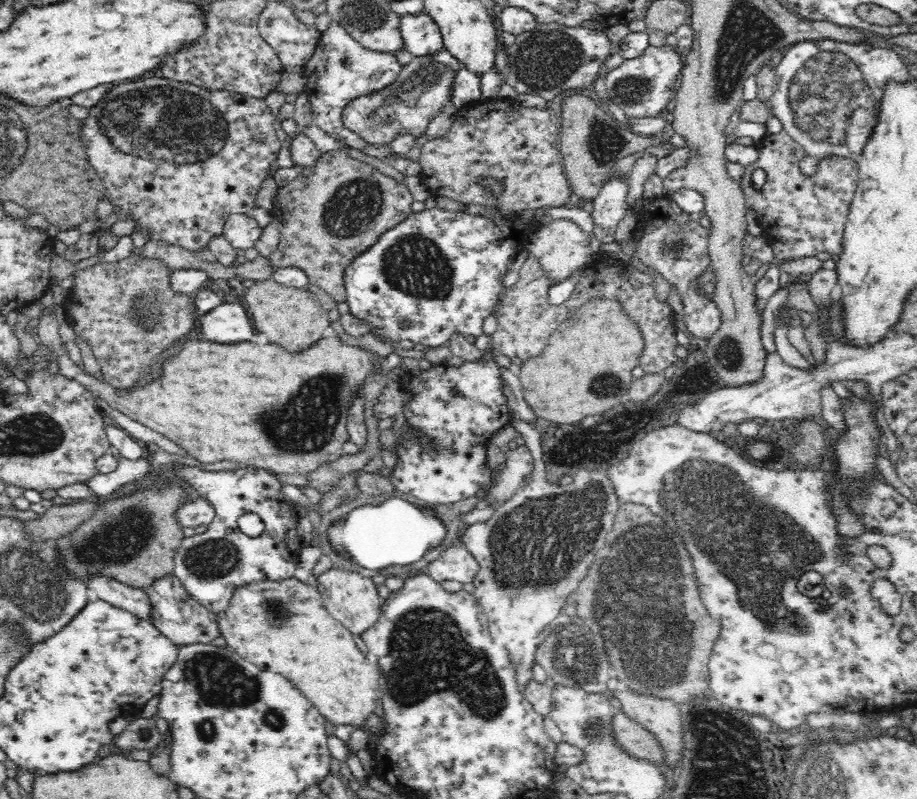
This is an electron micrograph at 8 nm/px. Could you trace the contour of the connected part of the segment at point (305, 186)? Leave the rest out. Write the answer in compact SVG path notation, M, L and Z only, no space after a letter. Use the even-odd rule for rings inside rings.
M330 150L313 165L304 166L298 178L279 188L274 208L273 223L280 231L278 249L269 257L275 267L296 267L306 273L309 284L325 290L337 304L345 301L344 274L348 264L365 254L380 240L380 236L412 216L411 191L402 183L384 176L377 169L360 160L350 158L342 150Z

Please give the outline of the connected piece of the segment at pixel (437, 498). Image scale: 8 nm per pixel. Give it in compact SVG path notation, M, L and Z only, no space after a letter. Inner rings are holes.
M490 346L484 349L480 360L468 360L456 370L447 365L432 365L428 372L408 377L404 390L413 398L401 413L403 429L410 425L420 427L424 429L425 437L406 439L406 444L400 448L400 456L389 476L396 490L428 504L450 504L475 497L492 482L492 471L484 465L488 440L513 419L504 395L500 368ZM441 372L448 374L448 382L456 384L452 392L446 386L440 386Z

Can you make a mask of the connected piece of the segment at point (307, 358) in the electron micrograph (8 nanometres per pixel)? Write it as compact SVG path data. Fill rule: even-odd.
M56 310L52 312L42 312L42 316L38 318L38 326L36 327L37 336L40 337L42 344L52 352L52 357L58 359L59 370L58 373L62 374L66 378L77 381L81 385L84 385L86 389L92 392L93 396L99 396L100 398L109 402L113 409L120 411L123 415L126 415L131 420L136 421L154 431L164 434L168 439L175 442L178 447L187 451L190 456L198 460L200 463L216 463L223 460L230 460L235 463L244 463L245 465L267 469L269 472L277 474L304 474L308 475L310 472L318 470L324 464L329 464L341 459L342 444L349 442L349 432L347 431L348 416L352 408L352 402L356 400L357 396L360 396L360 390L363 390L364 379L368 376L370 369L372 368L373 360L376 357L376 353L372 351L366 351L358 347L346 345L342 342L342 339L338 337L338 334L328 332L324 338L317 340L306 352L284 352L284 348L276 346L276 344L254 344L250 341L240 341L240 344L222 344L214 341L208 341L205 339L189 339L188 344L184 344L184 348L176 354L176 358L170 357L168 364L164 364L164 376L148 386L142 385L132 388L132 392L126 394L116 393L110 384L100 379L97 375L89 375L85 373L76 362L73 362L68 355L66 345L62 341L60 336L60 322L58 322L58 316L56 316Z

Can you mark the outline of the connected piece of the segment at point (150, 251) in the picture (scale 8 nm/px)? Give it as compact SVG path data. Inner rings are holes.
M153 238L148 240L144 245L142 253L164 260L171 270L196 267L199 266L198 262L200 262L200 260L196 258L194 252L191 252L182 246L168 243L168 241L157 241Z

